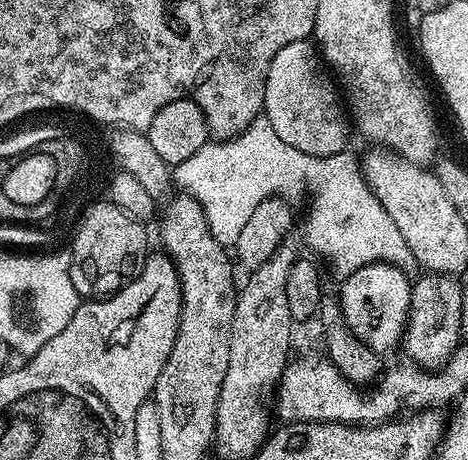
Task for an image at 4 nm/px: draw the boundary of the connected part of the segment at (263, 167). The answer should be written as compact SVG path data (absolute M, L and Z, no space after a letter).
M263 114L231 140L208 142L200 146L192 158L184 158L184 162L176 165L172 176L177 187L179 184L179 189L194 196L203 207L211 234L222 245L237 245L240 230L244 230L249 216L254 213L256 206L260 206L260 202L281 197L285 188L299 188L310 195L310 209L306 212L306 244L315 252L315 257L323 256L339 272L339 277L351 276L369 264L413 265L414 255L412 250L408 250L408 242L404 242L400 230L396 230L396 222L388 218L388 210L376 198L370 183L366 181L363 165L352 152L347 150L331 156L304 154L304 150L296 150L296 146L288 146L288 142L283 142L276 130L272 130L272 122L268 122Z

